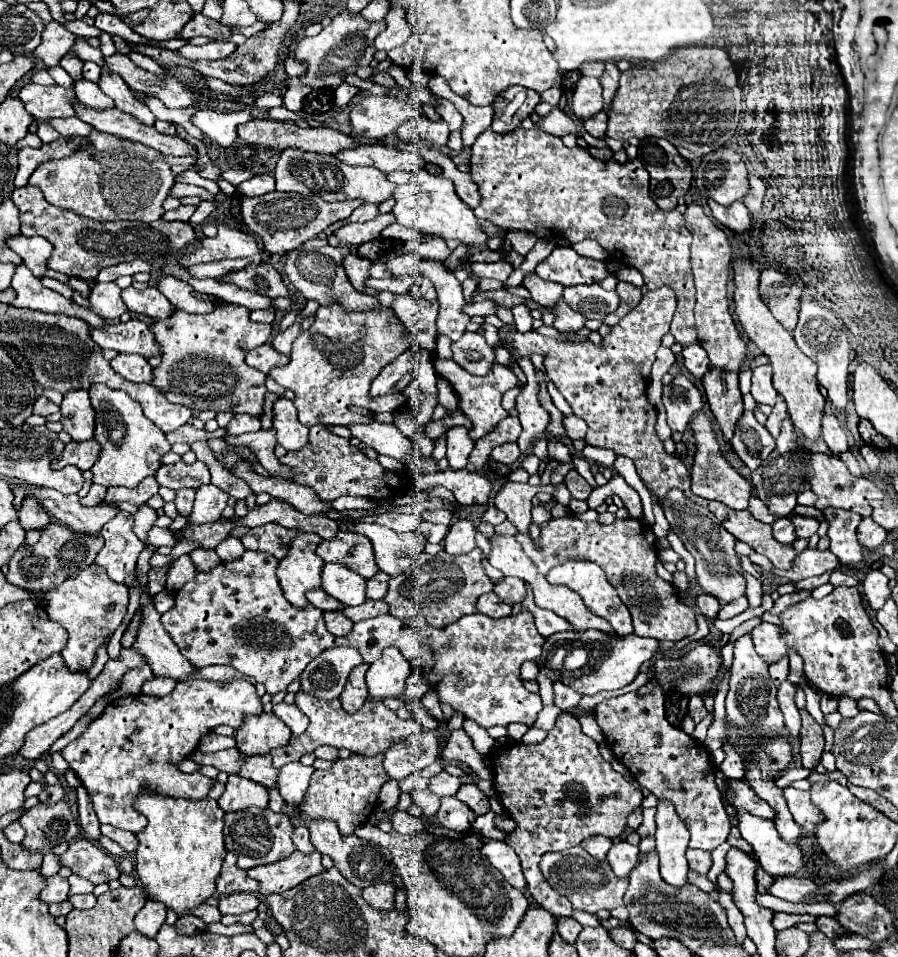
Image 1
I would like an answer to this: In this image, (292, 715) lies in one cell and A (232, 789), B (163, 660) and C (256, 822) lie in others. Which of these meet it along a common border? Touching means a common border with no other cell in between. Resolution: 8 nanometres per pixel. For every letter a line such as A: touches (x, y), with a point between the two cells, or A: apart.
A: apart
B: apart
C: apart

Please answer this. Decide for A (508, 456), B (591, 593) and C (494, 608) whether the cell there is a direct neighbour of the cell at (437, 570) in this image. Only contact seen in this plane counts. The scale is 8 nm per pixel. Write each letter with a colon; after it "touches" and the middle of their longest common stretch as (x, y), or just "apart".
A: apart
B: apart
C: touches (478, 597)

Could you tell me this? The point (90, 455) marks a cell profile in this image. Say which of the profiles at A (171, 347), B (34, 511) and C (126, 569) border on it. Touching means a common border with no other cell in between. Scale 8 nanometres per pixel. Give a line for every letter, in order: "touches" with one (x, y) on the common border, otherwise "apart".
A: apart
B: apart
C: apart

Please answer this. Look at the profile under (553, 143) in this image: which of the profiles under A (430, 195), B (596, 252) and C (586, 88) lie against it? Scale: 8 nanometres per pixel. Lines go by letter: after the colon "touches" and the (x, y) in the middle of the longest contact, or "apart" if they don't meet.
A: touches (475, 215)
B: touches (596, 242)
C: apart

